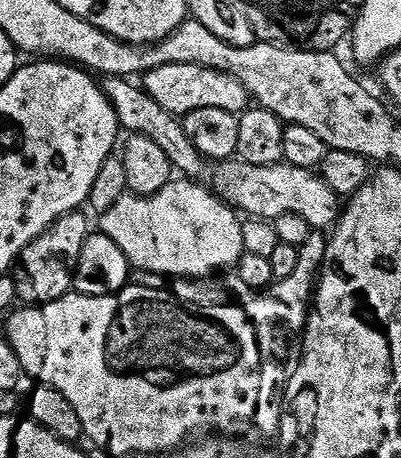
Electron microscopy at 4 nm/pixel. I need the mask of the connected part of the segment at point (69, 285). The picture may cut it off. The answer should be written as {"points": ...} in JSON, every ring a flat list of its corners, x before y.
{"points":[[76,211,68,213,60,221,56,221,51,228,46,229,37,239,33,239,33,243,25,247,21,258,23,274,18,274,17,277,18,300,27,307,48,305,72,292,77,259,81,259,81,247,85,247,88,236,87,217,83,211]]}

